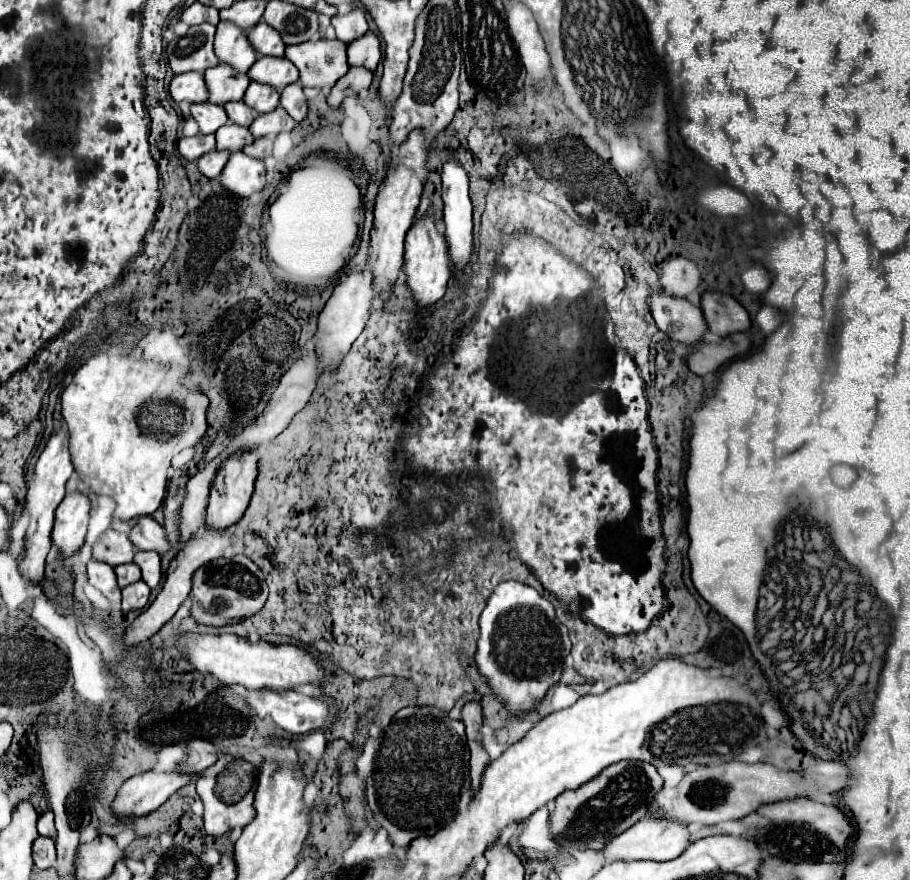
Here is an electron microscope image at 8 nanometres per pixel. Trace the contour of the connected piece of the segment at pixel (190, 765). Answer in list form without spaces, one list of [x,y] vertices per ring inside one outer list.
[[[192,740],[188,744],[188,758],[178,764],[178,768],[186,768],[186,772],[202,772],[218,760],[216,746],[208,740]]]

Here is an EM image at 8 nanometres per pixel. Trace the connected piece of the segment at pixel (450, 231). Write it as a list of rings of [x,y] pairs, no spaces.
[[[448,160],[442,170],[442,200],[444,200],[444,224],[446,240],[450,246],[450,260],[456,270],[470,260],[472,254],[472,202],[468,196],[468,176],[458,160]]]

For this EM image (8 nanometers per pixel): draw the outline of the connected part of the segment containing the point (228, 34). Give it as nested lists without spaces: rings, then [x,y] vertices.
[[[220,22],[216,28],[214,52],[218,54],[220,62],[232,64],[238,68],[238,72],[248,72],[248,68],[256,62],[256,52],[250,48],[248,34],[230,22]]]

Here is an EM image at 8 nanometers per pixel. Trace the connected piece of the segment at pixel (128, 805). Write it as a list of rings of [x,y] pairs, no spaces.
[[[144,772],[122,784],[112,802],[118,816],[144,816],[164,804],[176,790],[186,786],[194,774],[184,772]]]

